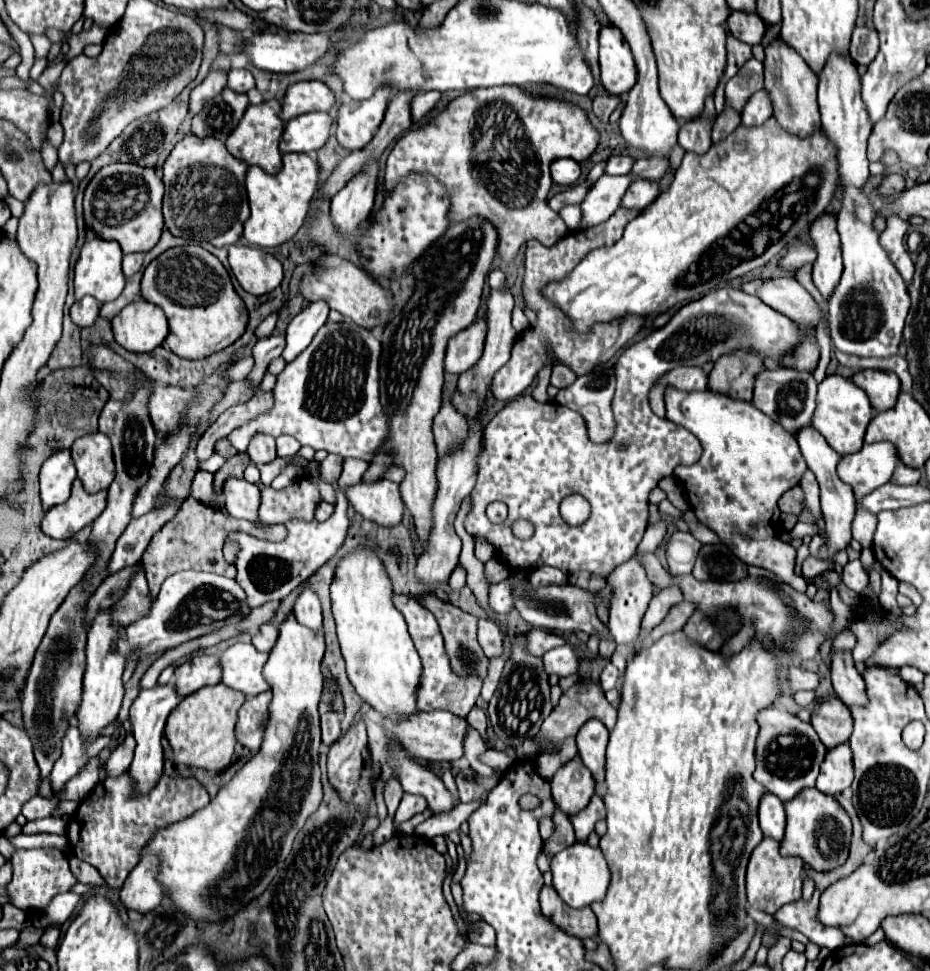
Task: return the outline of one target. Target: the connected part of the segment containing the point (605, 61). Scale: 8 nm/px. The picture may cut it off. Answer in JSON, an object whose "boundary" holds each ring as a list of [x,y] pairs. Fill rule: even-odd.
{"boundary":[[[608,25],[600,29],[600,69],[602,69],[602,85],[610,95],[628,93],[636,83],[636,65],[632,63],[632,53],[624,35],[618,27]]]}

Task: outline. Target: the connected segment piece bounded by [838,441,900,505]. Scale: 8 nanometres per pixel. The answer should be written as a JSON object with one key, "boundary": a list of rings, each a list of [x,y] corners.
{"boundary":[[[880,441],[864,445],[860,453],[844,455],[838,463],[838,477],[852,487],[858,499],[856,503],[860,505],[864,495],[878,489],[880,485],[886,485],[892,479],[898,463],[900,457],[896,447],[890,441]]]}

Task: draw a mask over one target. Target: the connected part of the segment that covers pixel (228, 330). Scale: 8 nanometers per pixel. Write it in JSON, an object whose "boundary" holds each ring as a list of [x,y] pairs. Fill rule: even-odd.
{"boundary":[[[200,245],[172,247],[156,257],[144,269],[142,297],[166,313],[170,325],[166,345],[184,359],[204,359],[226,349],[248,325],[246,305],[234,291],[226,267]]]}

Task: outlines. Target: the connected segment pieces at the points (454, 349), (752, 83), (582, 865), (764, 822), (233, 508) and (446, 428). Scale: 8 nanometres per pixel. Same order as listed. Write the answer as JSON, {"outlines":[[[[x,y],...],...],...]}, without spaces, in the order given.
{"outlines":[[[[484,319],[472,323],[468,329],[454,335],[446,349],[444,371],[446,373],[464,373],[476,359],[480,359],[480,351],[484,347]]],[[[750,59],[736,77],[726,83],[726,105],[742,113],[748,99],[764,87],[764,67],[760,61]]],[[[574,841],[570,847],[560,851],[552,859],[552,885],[558,891],[558,895],[570,905],[570,907],[586,907],[594,901],[604,899],[608,885],[610,885],[610,867],[600,847],[590,847],[588,841]]],[[[764,793],[758,805],[758,819],[760,819],[760,829],[764,837],[772,837],[776,841],[782,841],[784,837],[784,825],[786,825],[786,815],[782,801],[776,799],[772,793]]],[[[230,477],[224,483],[224,507],[232,517],[258,521],[258,505],[260,505],[260,489],[258,485],[248,483],[246,479]]],[[[452,393],[446,395],[440,413],[434,417],[434,437],[436,447],[440,455],[452,447],[452,443],[458,443],[466,435],[466,417],[460,415],[460,411],[452,403]]]]}

